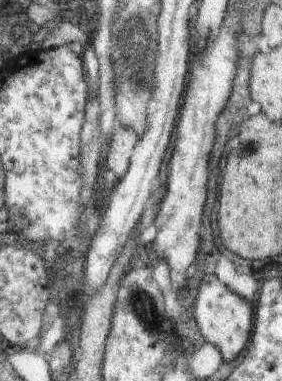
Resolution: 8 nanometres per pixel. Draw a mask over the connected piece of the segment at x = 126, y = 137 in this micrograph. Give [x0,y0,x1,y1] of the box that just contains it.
[107,126,138,179]

